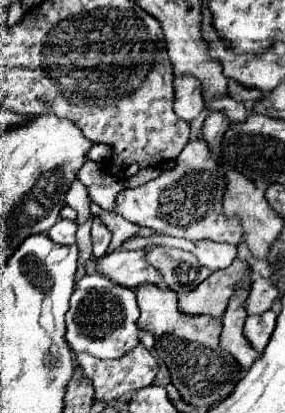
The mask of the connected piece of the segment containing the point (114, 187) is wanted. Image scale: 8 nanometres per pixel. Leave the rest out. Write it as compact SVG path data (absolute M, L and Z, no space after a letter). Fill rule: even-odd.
M86 161L80 169L78 169L78 179L86 185L88 195L104 209L104 211L112 211L116 207L116 195L124 189L124 181L118 177L112 177L104 171L104 167L100 163L94 161Z

